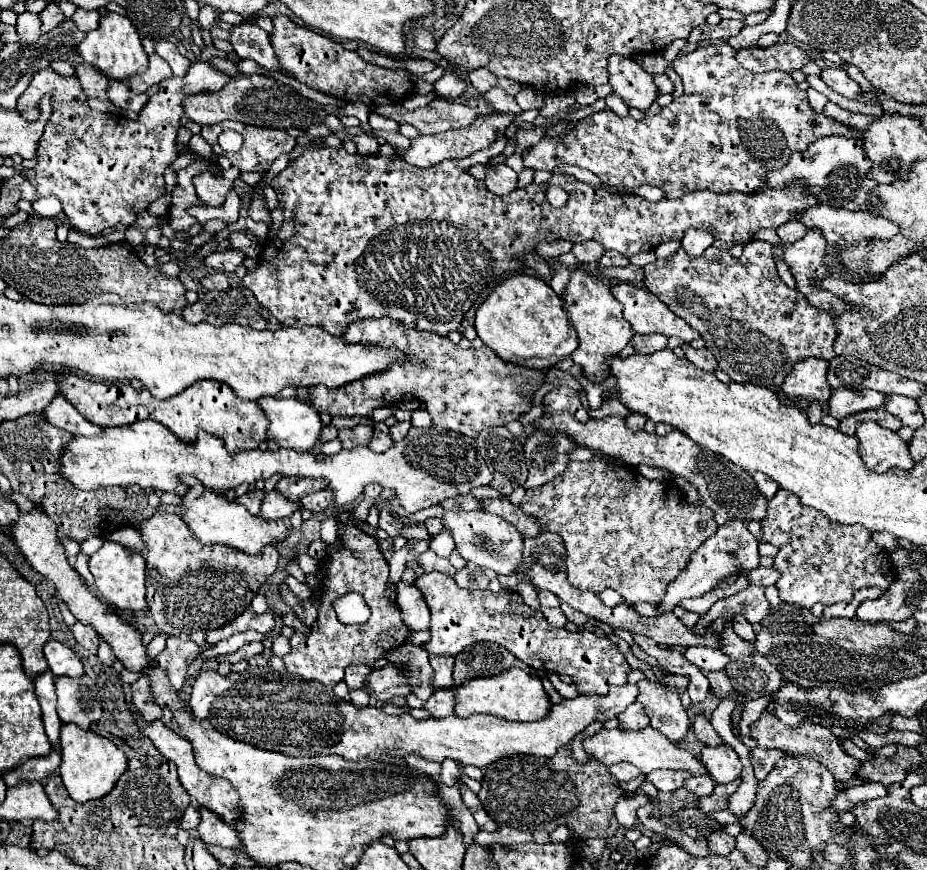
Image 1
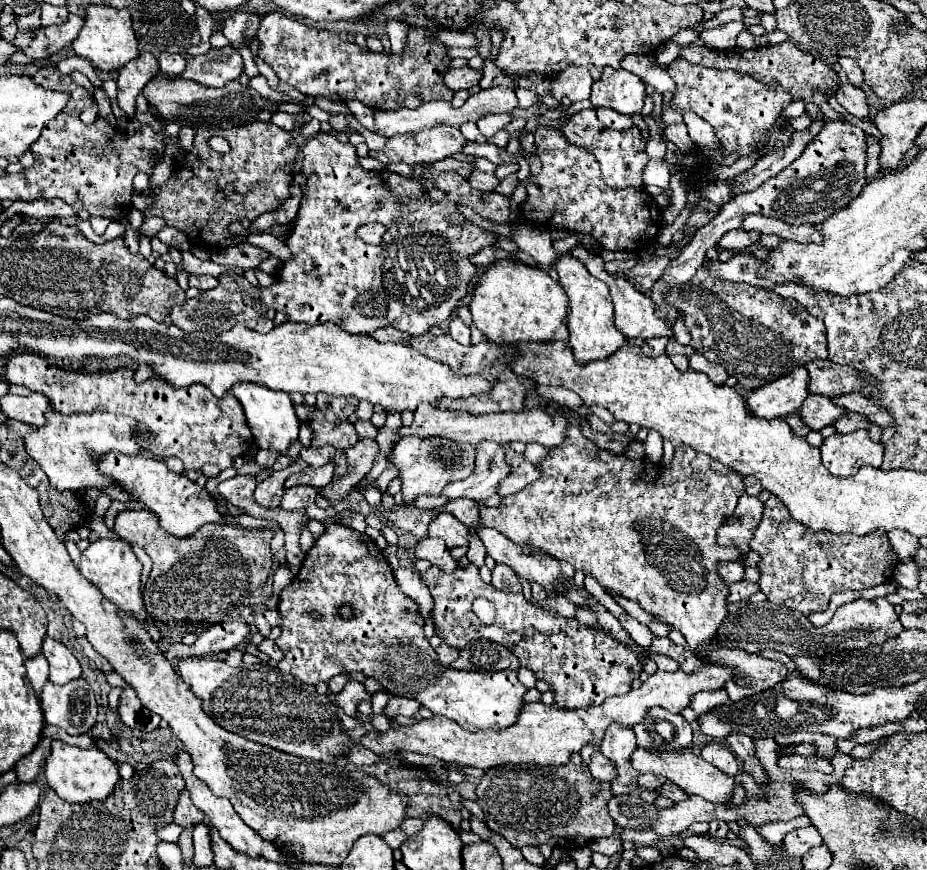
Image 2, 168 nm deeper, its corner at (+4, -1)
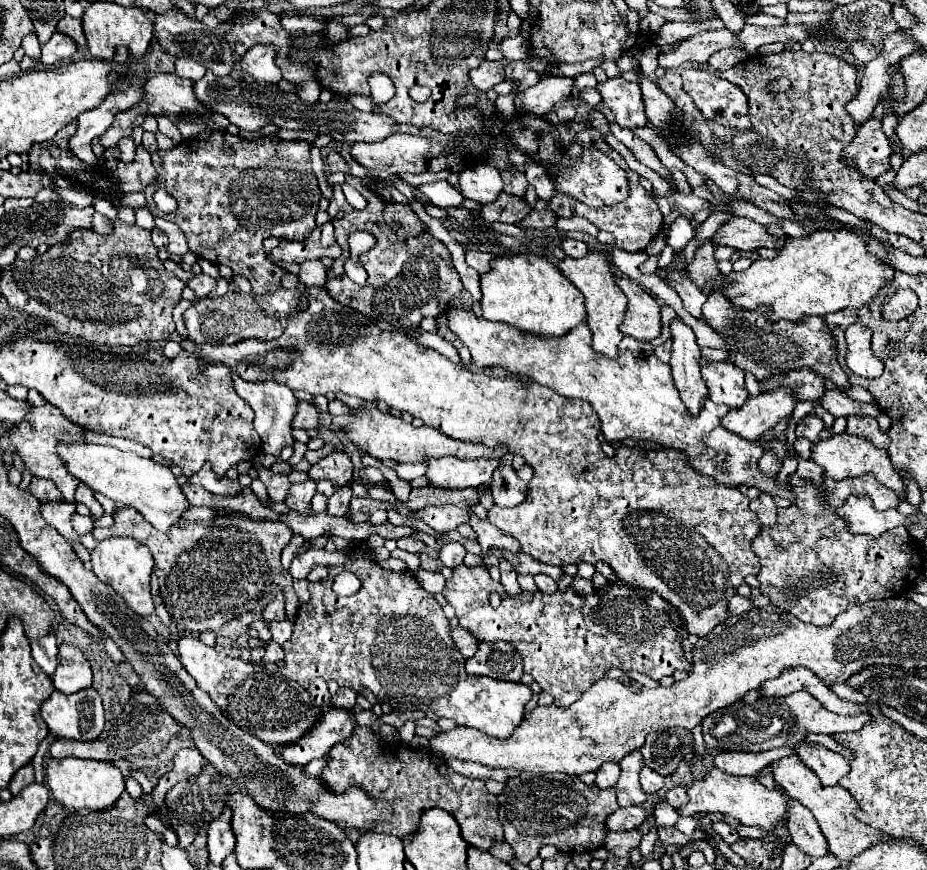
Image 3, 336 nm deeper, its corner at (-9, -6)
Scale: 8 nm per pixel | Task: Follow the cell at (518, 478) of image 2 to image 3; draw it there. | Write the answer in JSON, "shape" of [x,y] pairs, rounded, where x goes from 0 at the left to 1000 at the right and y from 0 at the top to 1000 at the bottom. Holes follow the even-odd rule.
{"shape":[[[543,534],[534,541],[530,551],[530,569],[534,574],[534,580],[538,583],[556,583],[564,574],[569,574],[569,555],[558,546],[558,541],[551,534]]]}

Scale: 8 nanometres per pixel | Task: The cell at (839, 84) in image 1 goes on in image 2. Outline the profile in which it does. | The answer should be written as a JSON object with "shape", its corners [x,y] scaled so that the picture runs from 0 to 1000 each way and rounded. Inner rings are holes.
{"shape":[[[908,97],[902,108],[902,115],[906,117],[906,122],[913,124],[913,129],[917,133],[926,133],[926,138],[939,138],[932,103],[928,103],[919,97]]]}

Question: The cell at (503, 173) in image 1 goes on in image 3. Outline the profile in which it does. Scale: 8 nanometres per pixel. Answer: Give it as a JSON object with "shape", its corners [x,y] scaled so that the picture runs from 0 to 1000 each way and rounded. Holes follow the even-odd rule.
{"shape":[[[515,187],[508,192],[502,192],[495,203],[497,224],[502,229],[510,229],[517,236],[525,236],[536,229],[536,224],[543,220],[543,206],[534,192],[528,187]]]}

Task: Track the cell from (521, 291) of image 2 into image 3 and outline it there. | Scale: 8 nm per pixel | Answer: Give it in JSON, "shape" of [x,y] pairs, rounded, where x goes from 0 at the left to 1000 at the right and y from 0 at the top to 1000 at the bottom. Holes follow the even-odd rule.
{"shape":[[[577,291],[536,295],[530,302],[530,311],[519,316],[519,334],[521,364],[553,374],[566,385],[607,387],[633,367],[629,337],[597,302]]]}

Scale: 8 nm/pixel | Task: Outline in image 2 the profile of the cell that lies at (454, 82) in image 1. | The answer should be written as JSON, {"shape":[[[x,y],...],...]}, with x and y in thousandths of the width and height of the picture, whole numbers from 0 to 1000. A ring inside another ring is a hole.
{"shape":[[[498,76],[498,78],[485,78],[479,87],[479,97],[494,106],[494,103],[505,103],[509,99],[513,99],[520,92],[520,80],[511,80],[507,76]]]}

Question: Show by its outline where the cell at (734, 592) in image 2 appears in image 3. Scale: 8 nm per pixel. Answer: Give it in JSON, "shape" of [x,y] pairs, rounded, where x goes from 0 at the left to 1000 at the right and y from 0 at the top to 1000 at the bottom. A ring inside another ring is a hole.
{"shape":[[[793,684],[793,686],[786,691],[786,702],[789,702],[789,707],[799,707],[799,705],[808,702],[810,698],[812,698],[812,693],[810,693],[810,686]]]}

